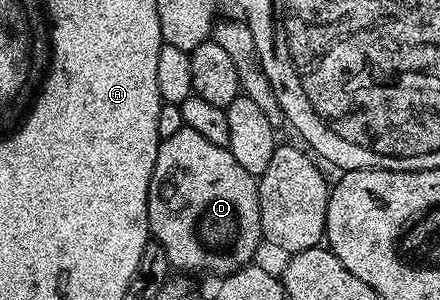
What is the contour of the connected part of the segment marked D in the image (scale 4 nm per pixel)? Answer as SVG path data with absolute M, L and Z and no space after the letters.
M184 126L179 133L157 144L155 169L149 186L149 234L163 245L170 268L206 271L224 277L254 262L257 246L262 246L257 179L230 153L228 147L211 145L195 129Z

